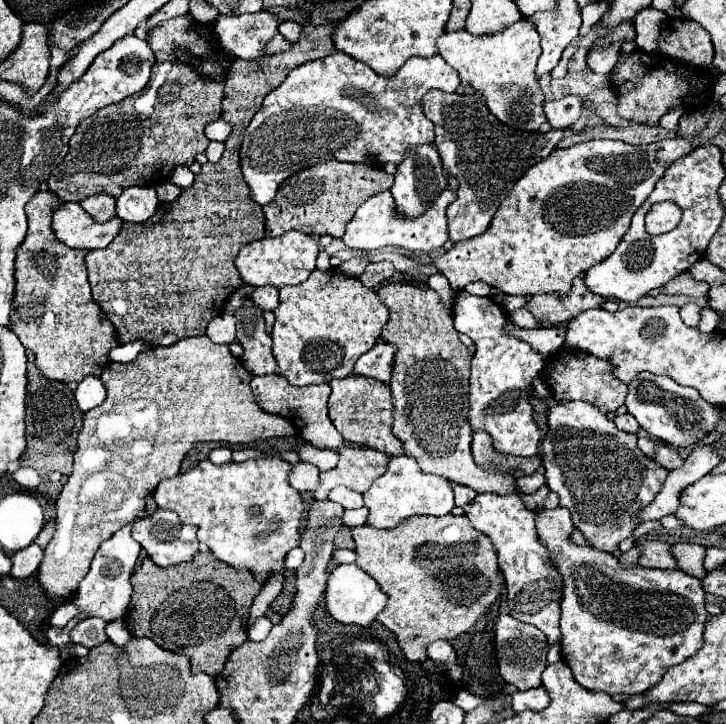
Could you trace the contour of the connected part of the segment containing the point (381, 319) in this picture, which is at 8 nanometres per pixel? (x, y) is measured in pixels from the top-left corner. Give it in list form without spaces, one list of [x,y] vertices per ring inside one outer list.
[[[331,268],[329,272],[311,272],[311,276],[303,284],[279,290],[279,306],[275,310],[275,324],[271,330],[277,374],[287,378],[295,386],[323,384],[331,382],[333,378],[347,378],[353,372],[357,358],[365,354],[379,338],[383,326],[387,324],[387,318],[389,312],[377,298],[377,292],[365,288],[359,278],[345,278],[335,268]]]

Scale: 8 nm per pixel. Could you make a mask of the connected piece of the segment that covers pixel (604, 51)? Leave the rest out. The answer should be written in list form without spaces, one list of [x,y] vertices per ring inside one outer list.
[[[621,42],[611,44],[607,48],[595,48],[587,54],[587,68],[595,74],[609,74],[617,62],[619,52],[621,52]]]

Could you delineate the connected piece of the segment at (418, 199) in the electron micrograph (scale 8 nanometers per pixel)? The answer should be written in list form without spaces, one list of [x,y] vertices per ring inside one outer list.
[[[419,144],[419,146],[411,148],[411,152],[403,158],[403,164],[397,166],[395,184],[391,188],[391,194],[395,198],[397,212],[407,218],[415,218],[427,210],[427,206],[441,194],[441,190],[445,186],[447,186],[447,172],[441,164],[441,158],[439,158],[435,146],[433,144]]]

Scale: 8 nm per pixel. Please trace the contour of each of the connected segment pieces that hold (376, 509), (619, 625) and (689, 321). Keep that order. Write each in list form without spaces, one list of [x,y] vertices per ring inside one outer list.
[[[408,456],[391,458],[389,470],[371,484],[363,498],[369,508],[367,524],[375,528],[393,528],[415,514],[443,516],[455,507],[452,483],[442,476],[421,472],[415,459]]]
[[[541,508],[535,512],[535,530],[539,542],[547,548],[549,558],[563,578],[561,598],[561,654],[573,670],[575,680],[587,690],[615,694],[639,694],[655,686],[669,666],[681,664],[703,644],[703,626],[707,622],[705,592],[701,580],[681,570],[653,570],[645,566],[625,566],[609,552],[571,542],[575,530],[567,508]]]
[[[685,304],[681,308],[681,318],[687,326],[697,326],[699,324],[699,318],[701,318],[701,306],[699,304]]]

